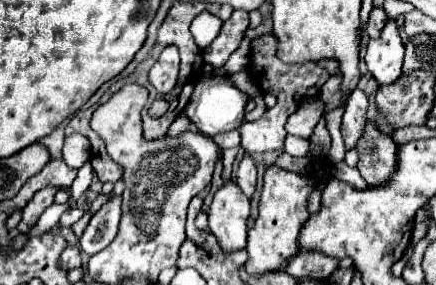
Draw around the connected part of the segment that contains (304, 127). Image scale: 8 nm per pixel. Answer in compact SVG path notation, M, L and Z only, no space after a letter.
M319 97L305 99L303 105L299 107L299 113L293 113L287 119L287 125L285 125L287 133L303 133L303 137L309 139L321 113L323 113L323 101Z

